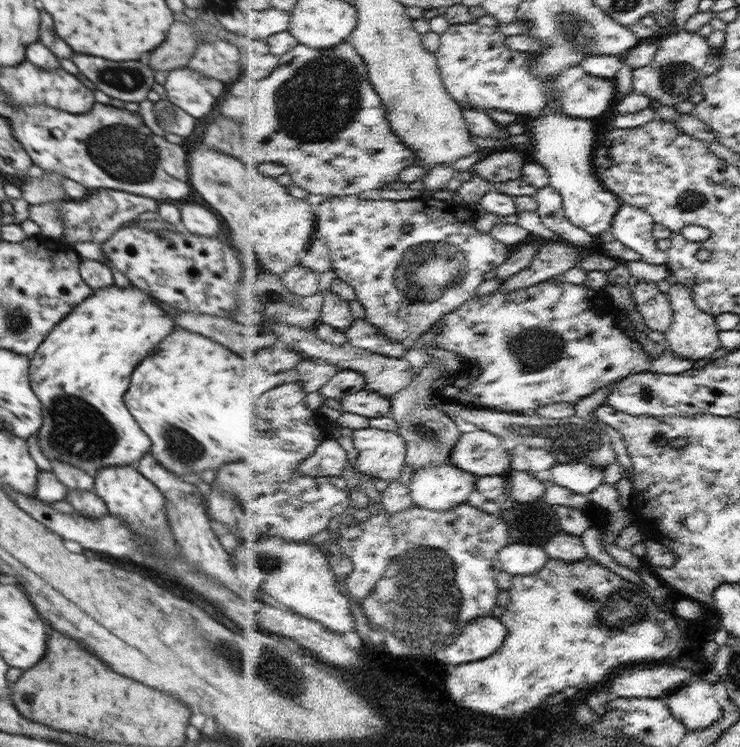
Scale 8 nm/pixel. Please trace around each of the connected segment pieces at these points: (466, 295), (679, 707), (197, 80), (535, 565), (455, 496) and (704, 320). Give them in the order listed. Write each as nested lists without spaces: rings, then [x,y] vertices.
[[[349,195],[346,197],[334,197],[325,200],[317,207],[318,213],[318,234],[328,243],[328,246],[333,250],[332,258],[334,259],[335,272],[340,278],[349,282],[357,292],[357,300],[360,301],[366,310],[366,318],[368,322],[372,322],[379,326],[390,338],[395,341],[404,343],[409,349],[430,330],[434,324],[444,318],[451,312],[458,310],[465,302],[472,300],[478,292],[478,288],[486,282],[486,279],[493,275],[510,257],[515,253],[516,247],[508,246],[500,240],[496,240],[490,233],[480,232],[476,228],[475,220],[478,217],[472,209],[458,204],[456,201],[446,202],[446,200],[428,200],[425,204],[413,200],[368,200],[359,195]]]
[[[692,674],[678,693],[666,698],[675,715],[688,730],[702,730],[719,722],[722,708],[714,698],[714,690],[704,684],[700,674]]]
[[[187,67],[170,70],[164,86],[165,98],[194,118],[206,116],[226,90],[224,82],[202,76]]]
[[[509,544],[501,552],[505,570],[514,575],[536,574],[550,562],[550,553],[540,546],[528,544]]]
[[[455,464],[416,470],[411,482],[415,504],[432,510],[454,510],[479,488],[479,476]]]
[[[680,282],[671,287],[669,297],[675,307],[675,321],[671,329],[665,333],[665,346],[671,348],[682,358],[690,358],[698,363],[702,363],[721,347],[719,329],[716,328],[714,317],[698,307],[691,294],[692,291],[688,286],[684,286]]]

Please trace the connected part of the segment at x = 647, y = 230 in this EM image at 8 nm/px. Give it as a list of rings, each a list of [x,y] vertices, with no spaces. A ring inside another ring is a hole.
[[[624,203],[616,215],[612,232],[617,240],[637,251],[642,260],[650,264],[666,264],[669,251],[658,248],[658,240],[654,236],[656,223],[646,209]]]

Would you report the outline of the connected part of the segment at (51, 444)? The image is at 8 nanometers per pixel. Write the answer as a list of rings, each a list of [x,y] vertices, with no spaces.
[[[113,284],[99,288],[68,313],[30,356],[29,381],[42,403],[42,427],[37,432],[38,444],[48,461],[60,461],[95,477],[104,466],[136,465],[151,450],[151,440],[136,424],[124,406],[124,394],[130,386],[134,368],[158,346],[158,342],[176,328],[168,315],[143,290],[131,285],[120,288]]]

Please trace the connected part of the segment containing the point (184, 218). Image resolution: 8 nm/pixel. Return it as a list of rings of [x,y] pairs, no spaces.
[[[182,204],[179,209],[181,227],[186,232],[200,234],[200,236],[223,235],[224,223],[217,214],[210,212],[208,208],[198,206],[198,204]]]

